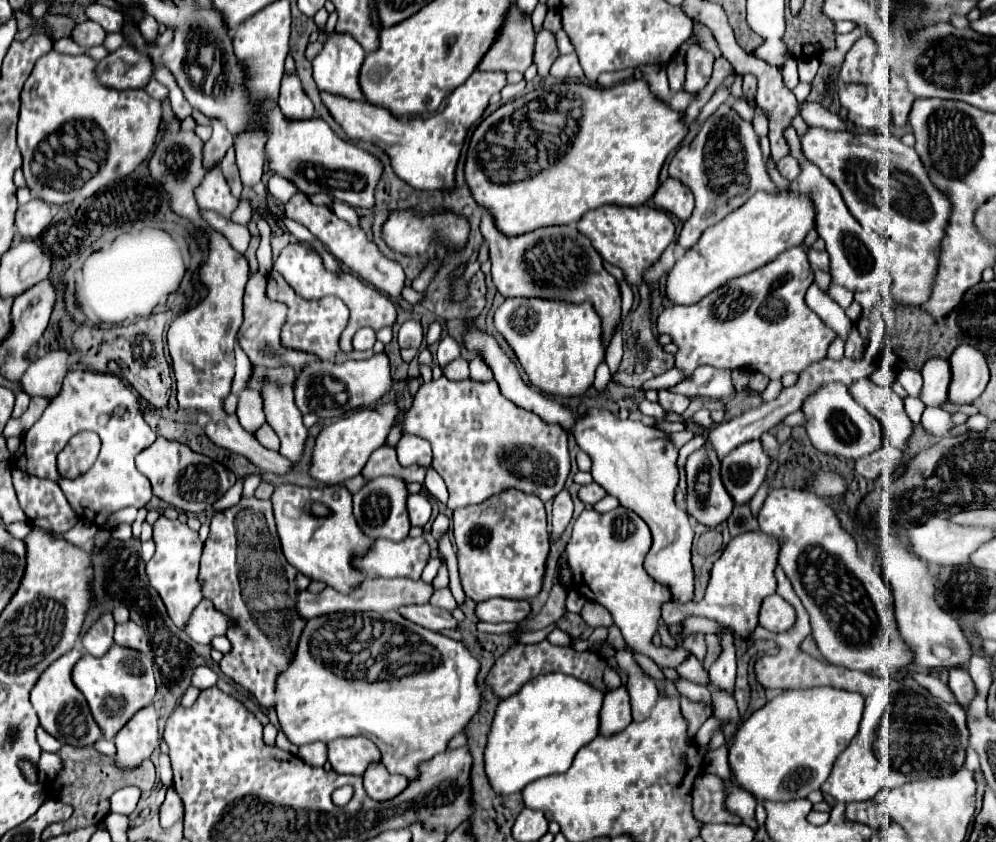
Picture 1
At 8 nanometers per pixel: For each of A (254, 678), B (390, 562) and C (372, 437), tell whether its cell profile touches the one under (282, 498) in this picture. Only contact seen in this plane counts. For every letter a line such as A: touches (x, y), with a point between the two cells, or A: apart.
A: touches (279, 539)
B: touches (357, 555)
C: touches (335, 484)

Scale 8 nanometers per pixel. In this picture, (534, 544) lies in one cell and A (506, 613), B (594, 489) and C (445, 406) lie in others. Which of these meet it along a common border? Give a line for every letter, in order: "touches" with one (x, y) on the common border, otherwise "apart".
A: touches (502, 598)
B: apart
C: touches (499, 493)

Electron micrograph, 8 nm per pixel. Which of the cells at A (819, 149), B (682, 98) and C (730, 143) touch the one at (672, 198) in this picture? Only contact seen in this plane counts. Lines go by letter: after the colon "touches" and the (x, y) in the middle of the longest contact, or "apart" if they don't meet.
A: apart
B: apart
C: touches (689, 190)

